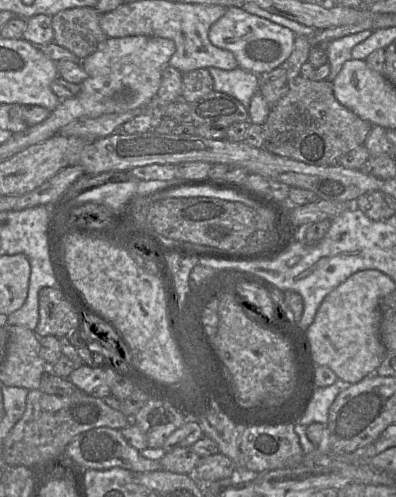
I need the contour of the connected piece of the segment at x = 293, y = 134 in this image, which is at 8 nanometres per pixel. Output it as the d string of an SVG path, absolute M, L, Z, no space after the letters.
M298 75L292 80L288 92L269 111L262 126L263 149L272 154L310 165L333 166L338 164L345 154L364 145L372 126L336 100L330 81L327 79L313 81Z

